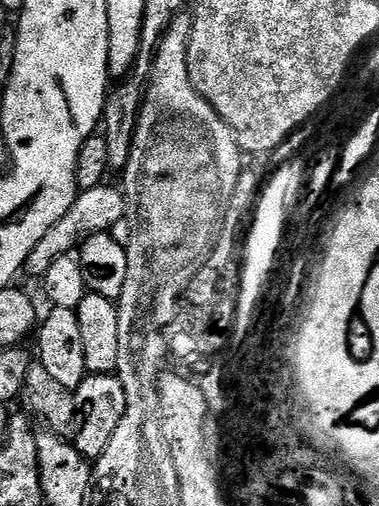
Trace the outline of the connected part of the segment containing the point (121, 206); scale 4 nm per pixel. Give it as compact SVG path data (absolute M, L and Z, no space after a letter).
M105 181L99 187L86 189L77 194L74 205L70 205L66 217L50 225L50 229L42 233L38 245L30 249L30 257L24 262L23 274L25 276L29 275L37 281L43 280L47 276L50 265L54 265L54 261L58 261L63 255L72 255L78 245L84 244L91 235L111 232L112 227L118 225L118 221L126 218L128 201L124 197L123 190L119 186L111 187L110 184L111 182Z

